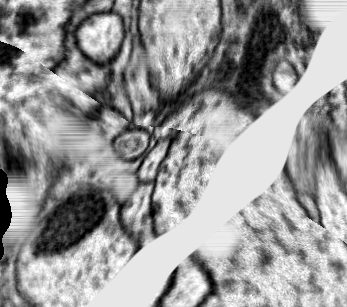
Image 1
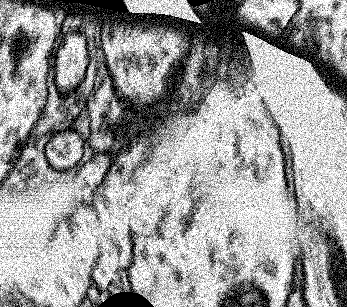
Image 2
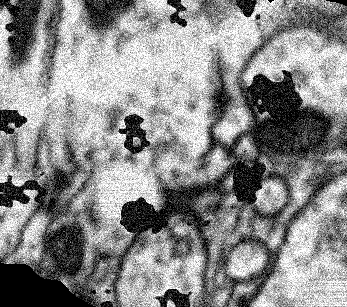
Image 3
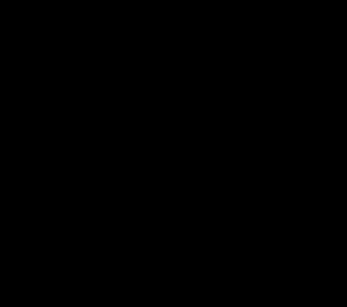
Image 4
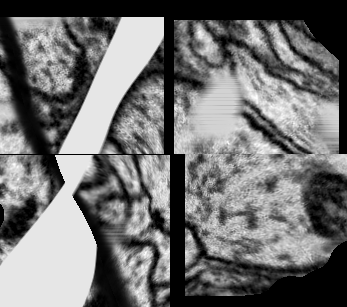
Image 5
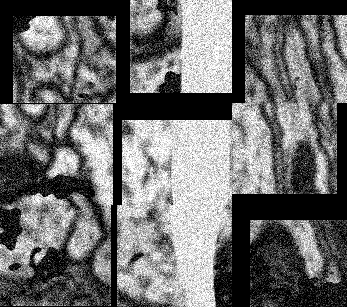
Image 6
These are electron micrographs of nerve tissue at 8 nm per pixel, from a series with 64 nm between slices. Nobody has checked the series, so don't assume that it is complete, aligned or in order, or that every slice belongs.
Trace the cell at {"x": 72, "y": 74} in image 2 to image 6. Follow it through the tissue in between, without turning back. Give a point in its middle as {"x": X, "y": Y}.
{"x": 38, "y": 28}

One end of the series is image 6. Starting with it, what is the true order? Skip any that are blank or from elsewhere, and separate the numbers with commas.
6, 3, 5, 2, 1

